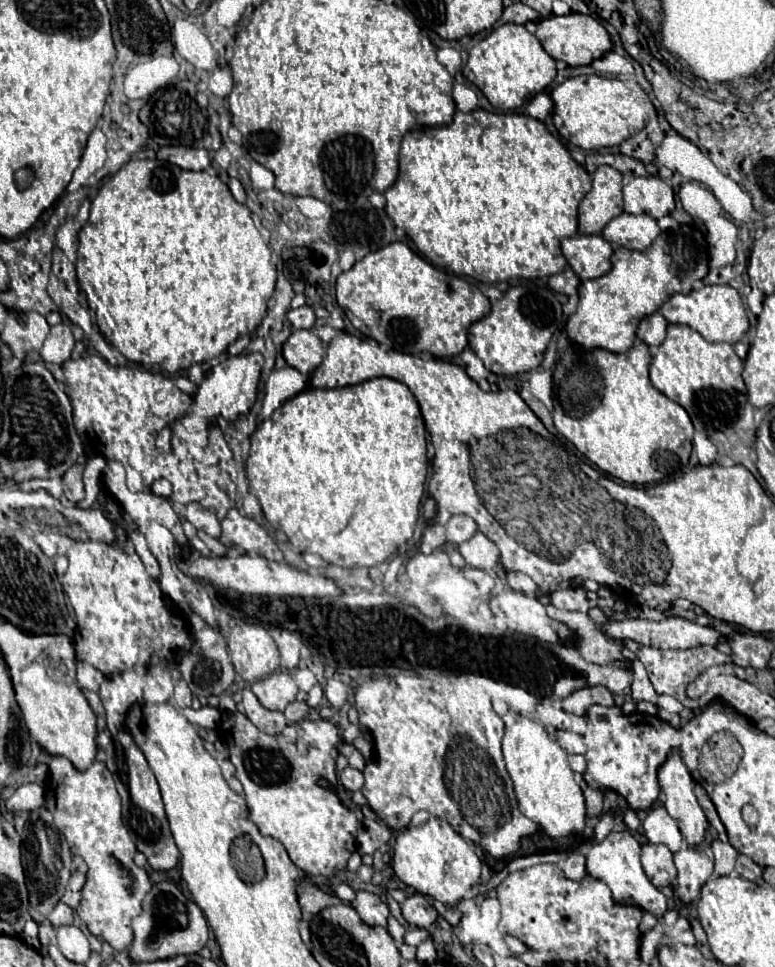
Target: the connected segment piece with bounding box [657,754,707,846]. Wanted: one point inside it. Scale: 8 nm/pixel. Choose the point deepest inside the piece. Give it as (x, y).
(676, 783)

